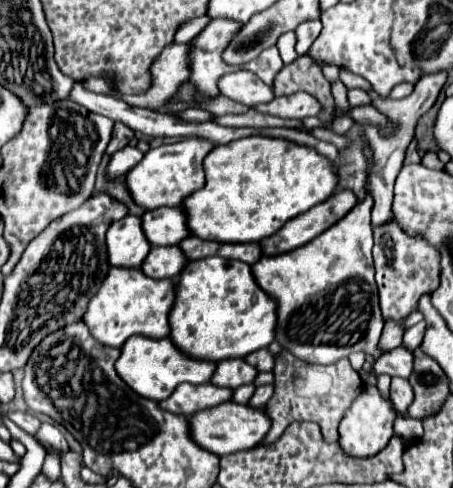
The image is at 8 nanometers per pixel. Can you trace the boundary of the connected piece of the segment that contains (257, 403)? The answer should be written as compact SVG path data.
M266 384L266 386L258 386L256 388L256 392L252 394L252 398L250 398L250 402L248 402L248 406L252 406L252 408L264 408L264 404L270 400L270 396L272 396L272 384Z

